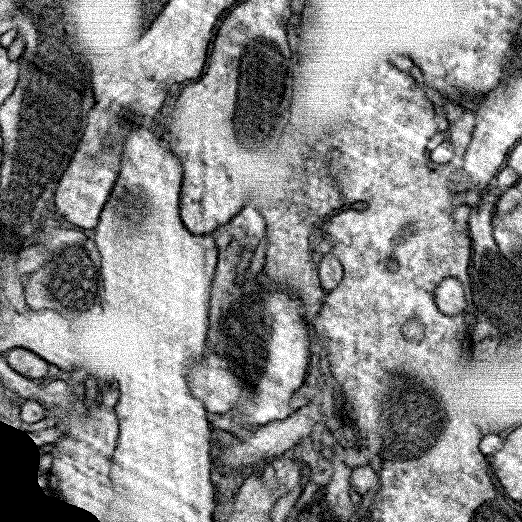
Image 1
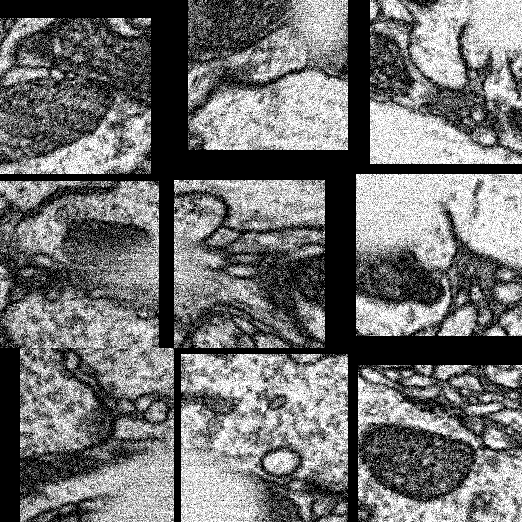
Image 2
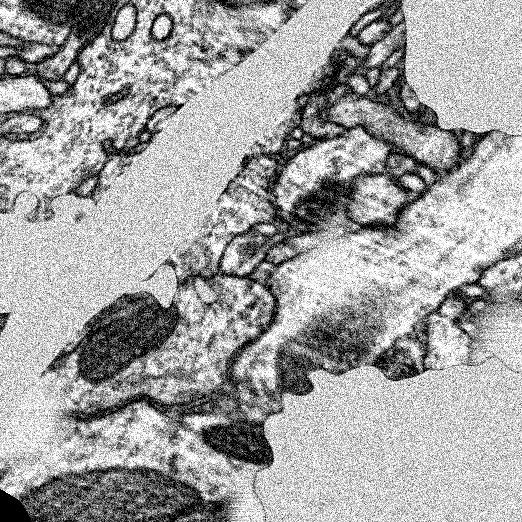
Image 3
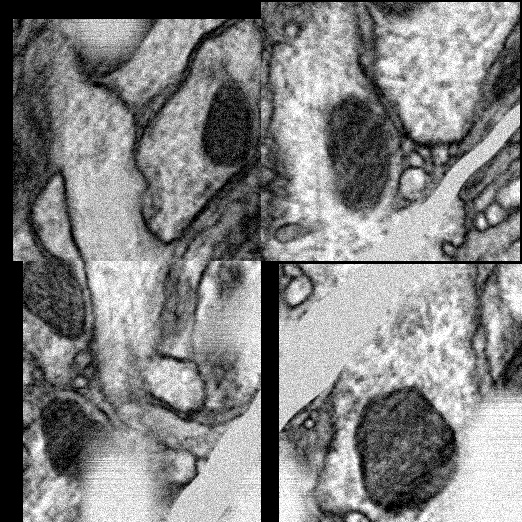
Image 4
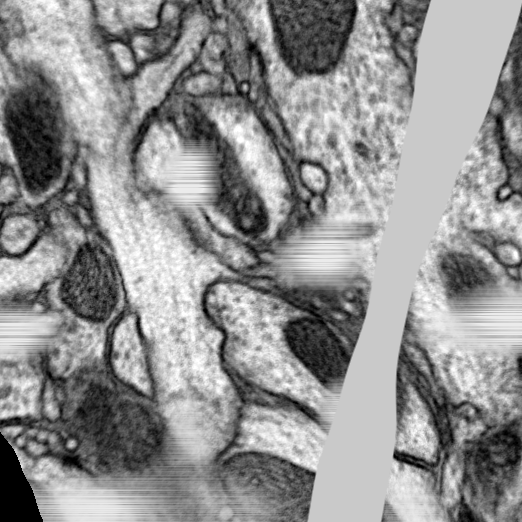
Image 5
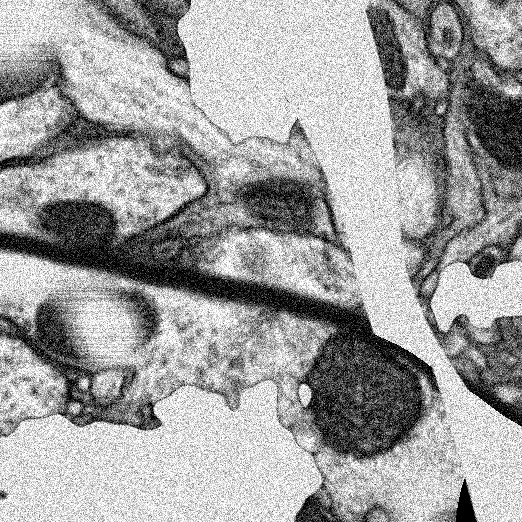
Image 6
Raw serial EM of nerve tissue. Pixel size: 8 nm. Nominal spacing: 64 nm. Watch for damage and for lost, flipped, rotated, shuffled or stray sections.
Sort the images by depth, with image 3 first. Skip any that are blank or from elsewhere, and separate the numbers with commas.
3, 1, 2, 5, 4, 6

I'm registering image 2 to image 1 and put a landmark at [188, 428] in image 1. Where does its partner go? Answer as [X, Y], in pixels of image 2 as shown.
[481, 227]

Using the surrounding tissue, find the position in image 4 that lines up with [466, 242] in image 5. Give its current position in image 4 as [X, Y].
[378, 207]

